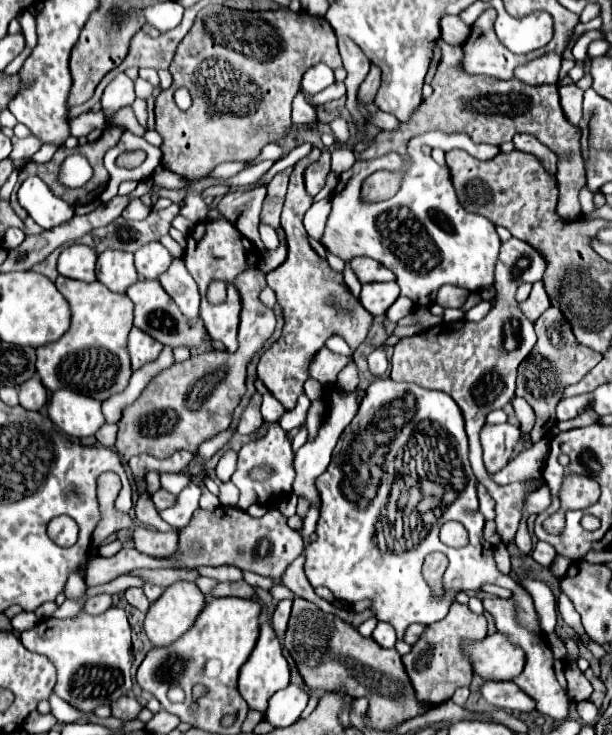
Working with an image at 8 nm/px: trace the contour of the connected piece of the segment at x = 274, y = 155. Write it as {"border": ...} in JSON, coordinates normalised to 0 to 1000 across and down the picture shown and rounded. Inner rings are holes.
{"border":[[[451,196],[431,199],[431,201],[428,201],[428,210],[415,218],[415,223],[418,223],[418,220],[425,220],[425,218],[444,218],[444,220],[451,220],[451,218],[458,215],[458,210],[461,210],[461,204],[458,204]]]}

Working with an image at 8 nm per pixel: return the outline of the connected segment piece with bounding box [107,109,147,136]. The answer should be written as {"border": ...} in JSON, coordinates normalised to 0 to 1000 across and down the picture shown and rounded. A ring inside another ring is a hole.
{"border":[[[196,148],[176,166],[175,170],[191,170],[219,181],[234,185],[240,174],[229,170],[216,148]]]}

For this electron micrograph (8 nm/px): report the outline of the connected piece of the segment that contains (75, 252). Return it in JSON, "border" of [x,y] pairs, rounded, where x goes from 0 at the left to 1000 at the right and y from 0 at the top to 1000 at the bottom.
{"border":[[[118,332],[108,340],[101,340],[95,351],[95,370],[101,376],[134,381],[134,384],[154,384],[157,381],[157,340],[137,332]]]}

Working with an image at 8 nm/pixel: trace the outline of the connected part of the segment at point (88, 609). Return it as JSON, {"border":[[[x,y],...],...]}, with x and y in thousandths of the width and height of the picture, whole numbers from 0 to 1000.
{"border":[[[160,808],[160,811],[150,811],[150,814],[141,816],[137,833],[150,835],[150,838],[160,838],[160,835],[173,833],[180,824],[183,824],[183,811],[180,808]]]}

